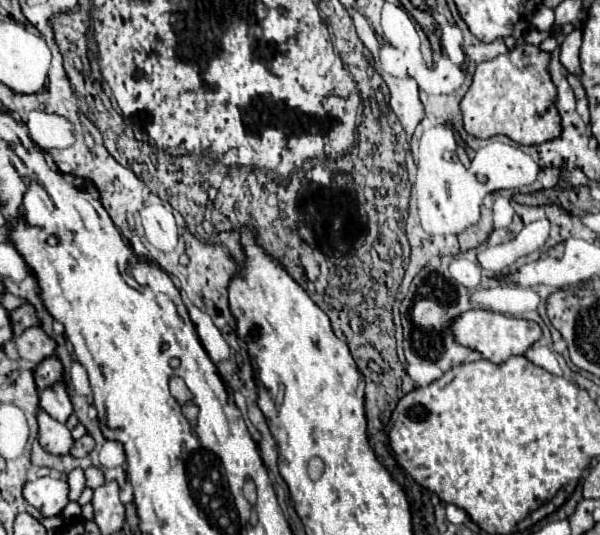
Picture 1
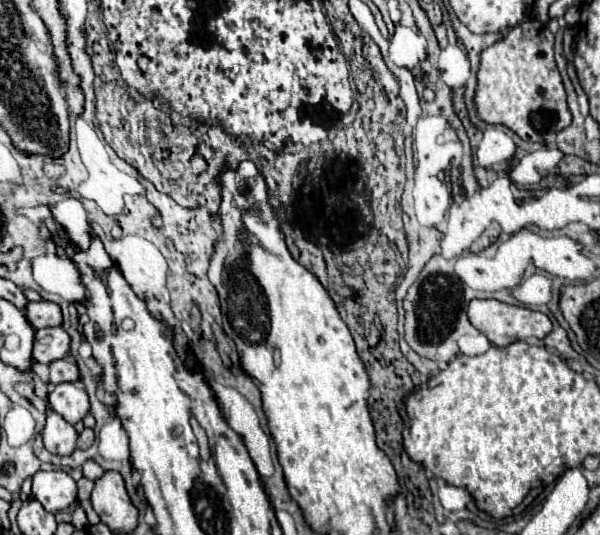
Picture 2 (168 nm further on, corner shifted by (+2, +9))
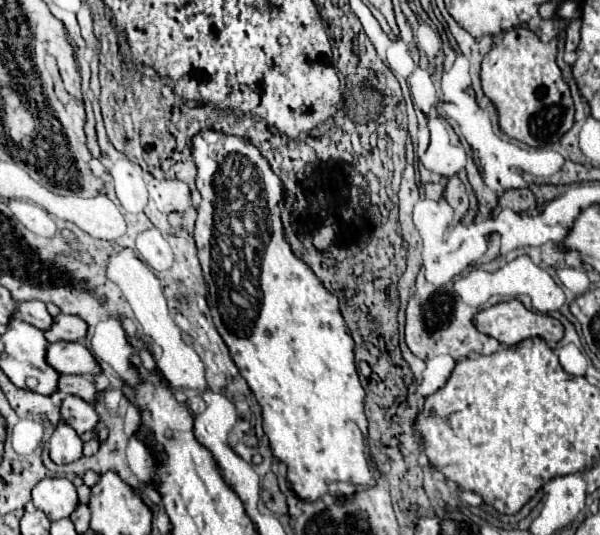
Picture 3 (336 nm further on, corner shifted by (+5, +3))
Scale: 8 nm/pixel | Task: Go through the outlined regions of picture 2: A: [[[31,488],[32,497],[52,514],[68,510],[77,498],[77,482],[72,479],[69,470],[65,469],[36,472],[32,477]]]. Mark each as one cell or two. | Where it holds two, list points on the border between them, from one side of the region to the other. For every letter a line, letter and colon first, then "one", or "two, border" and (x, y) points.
A: one

